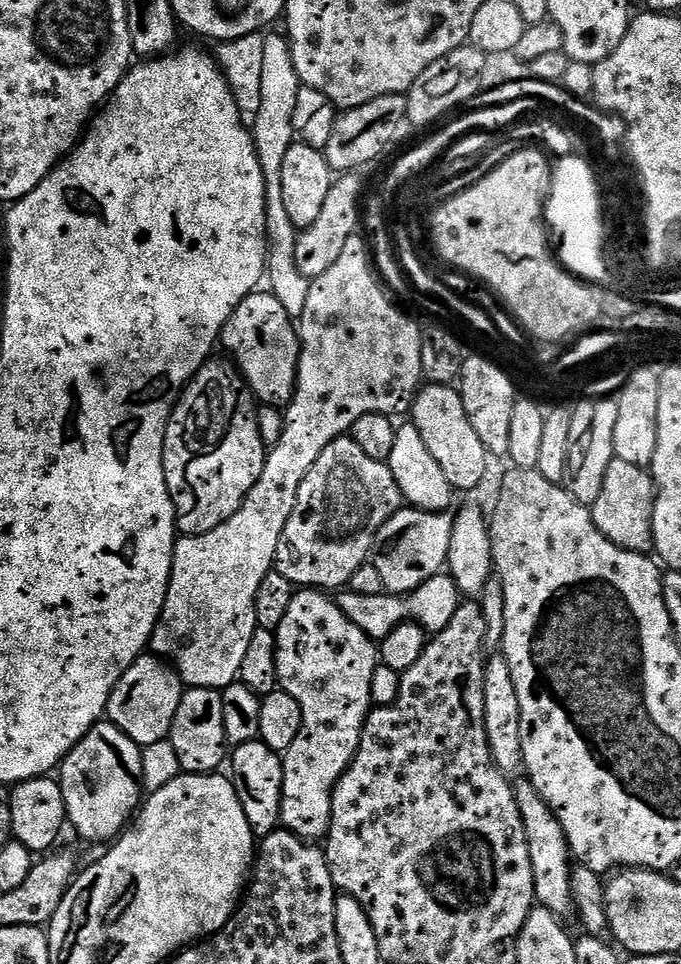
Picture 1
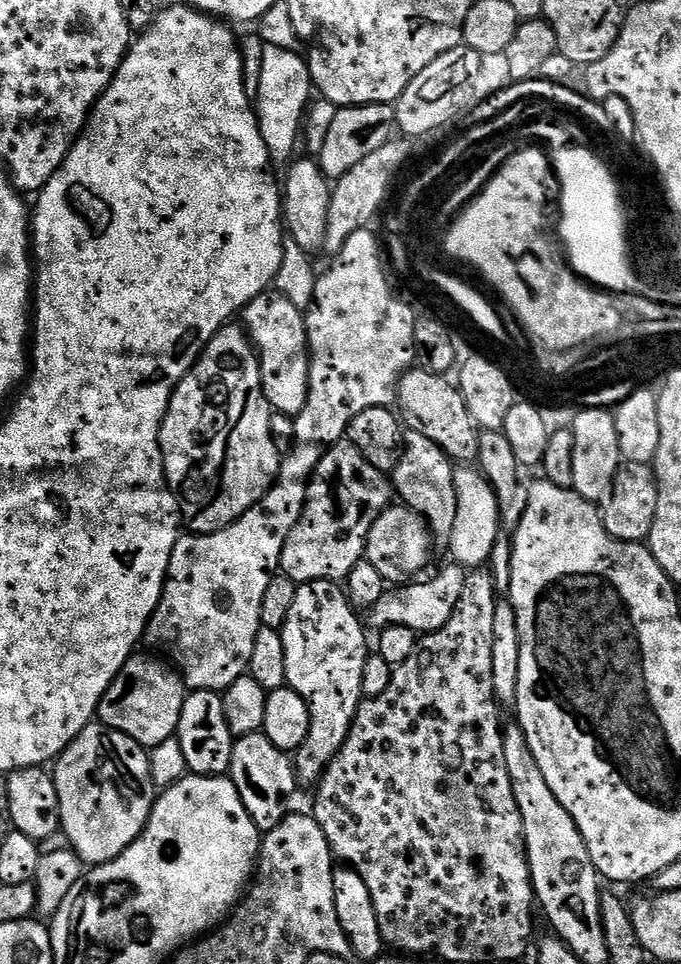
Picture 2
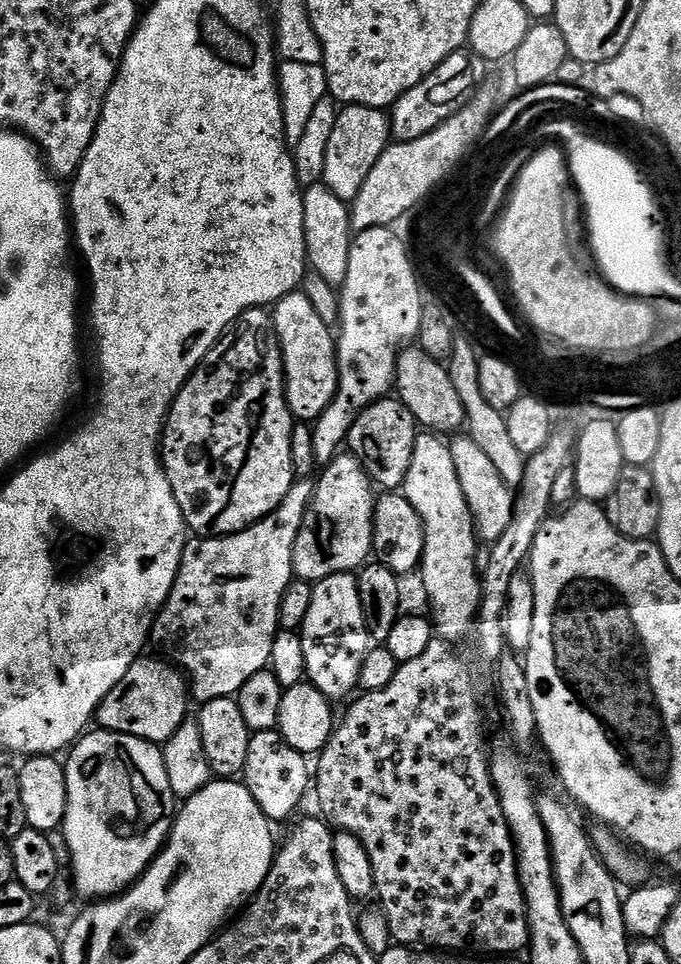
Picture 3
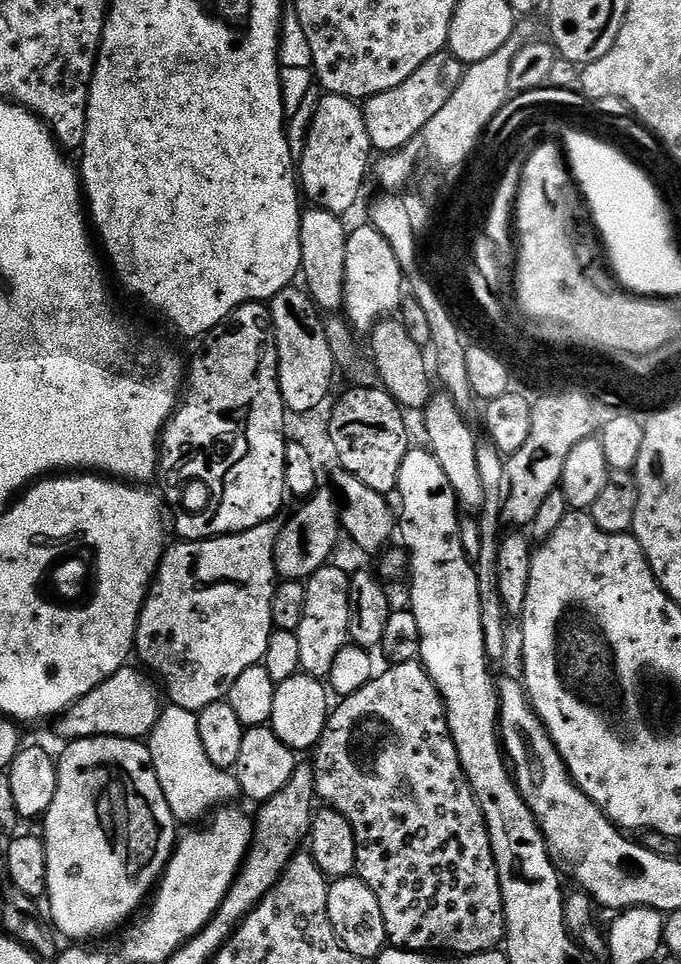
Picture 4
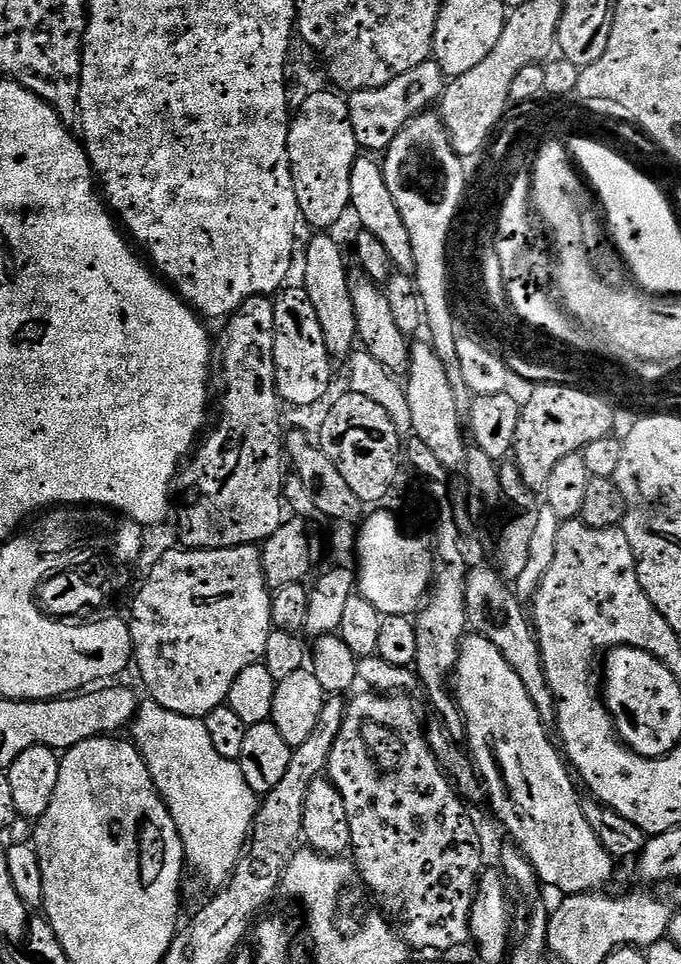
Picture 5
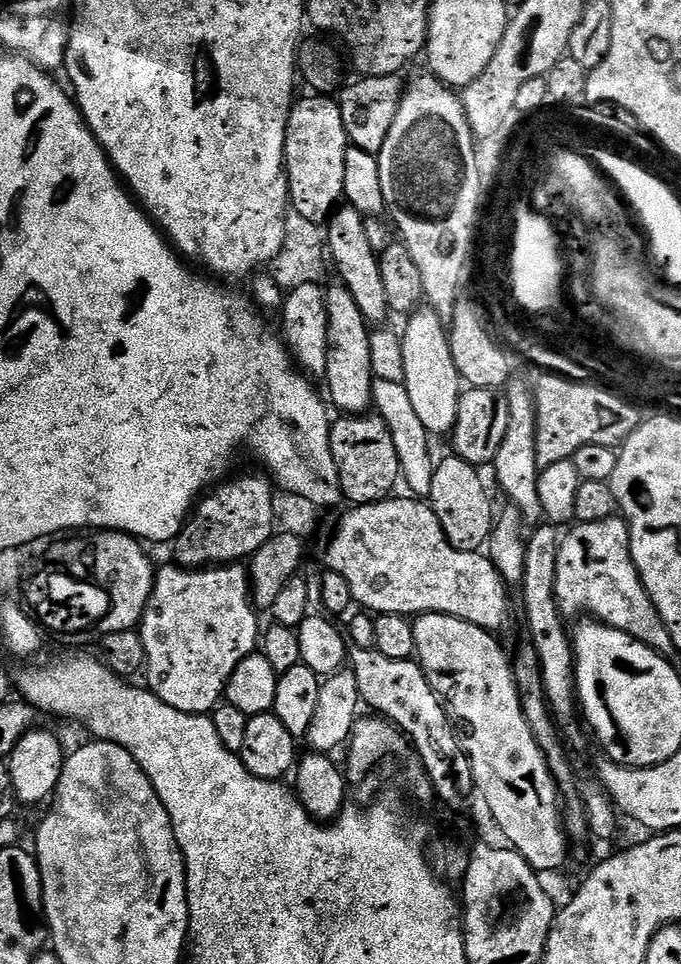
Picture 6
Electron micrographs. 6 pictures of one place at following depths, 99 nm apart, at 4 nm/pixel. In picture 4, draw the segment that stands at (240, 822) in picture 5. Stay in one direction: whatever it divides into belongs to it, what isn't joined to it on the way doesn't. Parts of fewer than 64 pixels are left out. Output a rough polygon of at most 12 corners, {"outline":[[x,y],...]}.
{"outline":[[161,711],[147,741],[180,822],[203,821],[238,792],[206,758],[197,713]]}

